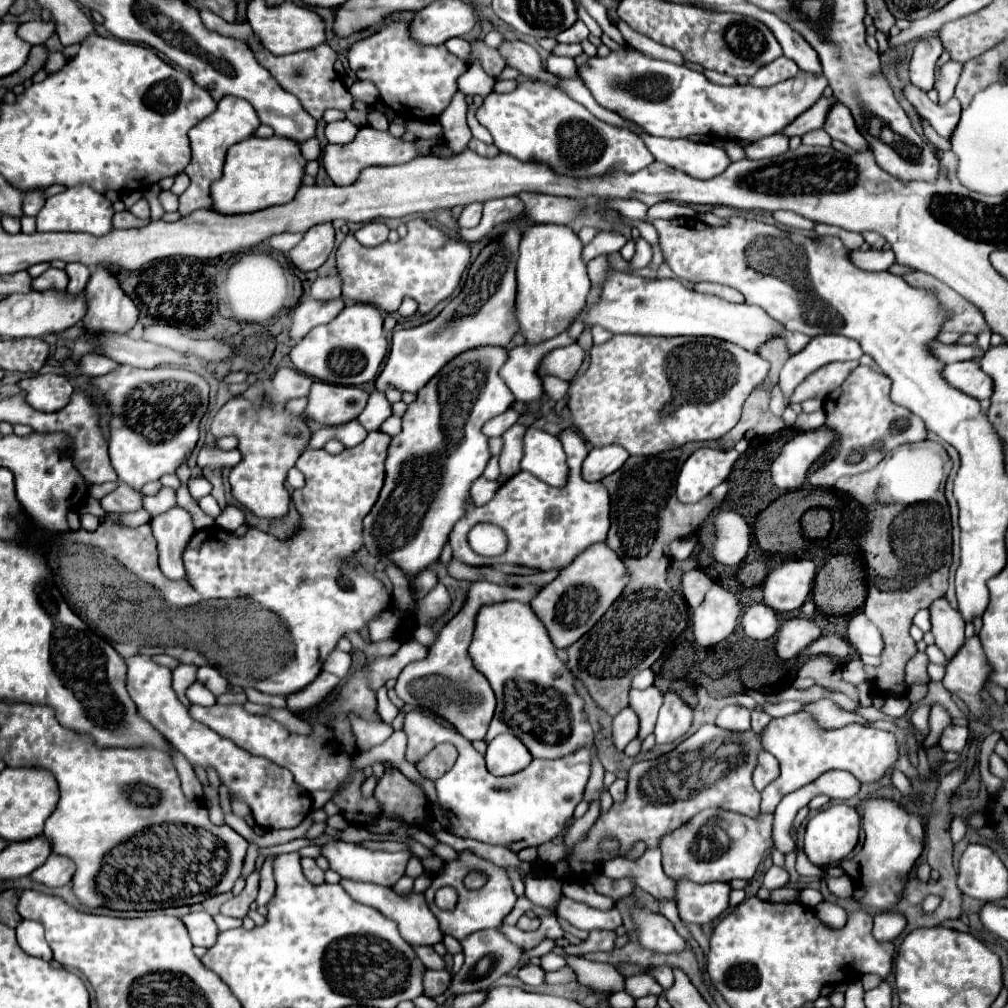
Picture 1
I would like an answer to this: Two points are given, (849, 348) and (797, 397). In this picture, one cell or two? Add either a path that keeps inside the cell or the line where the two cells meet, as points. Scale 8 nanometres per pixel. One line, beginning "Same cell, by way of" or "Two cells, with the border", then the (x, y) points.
Two cells, with the border (790, 404), (791, 397), (797, 386), (820, 367), (836, 361), (860, 361)

